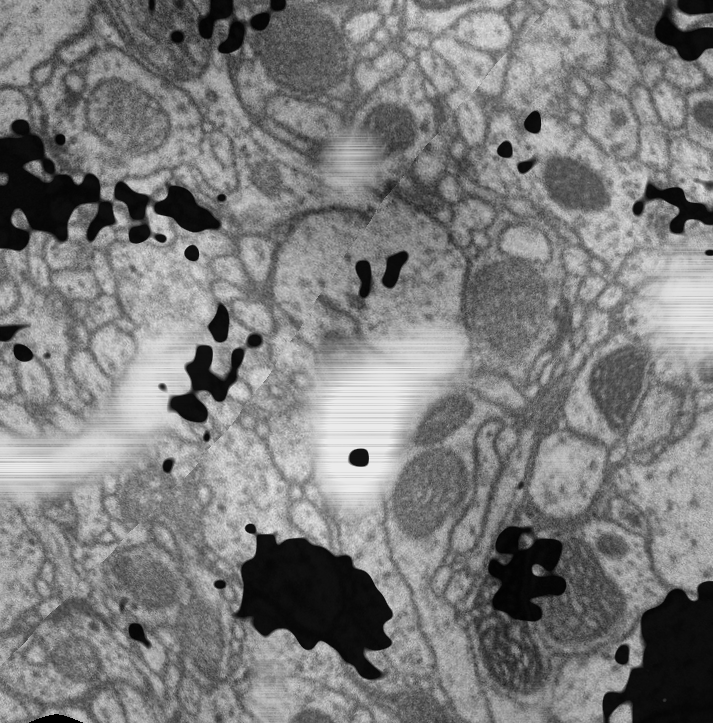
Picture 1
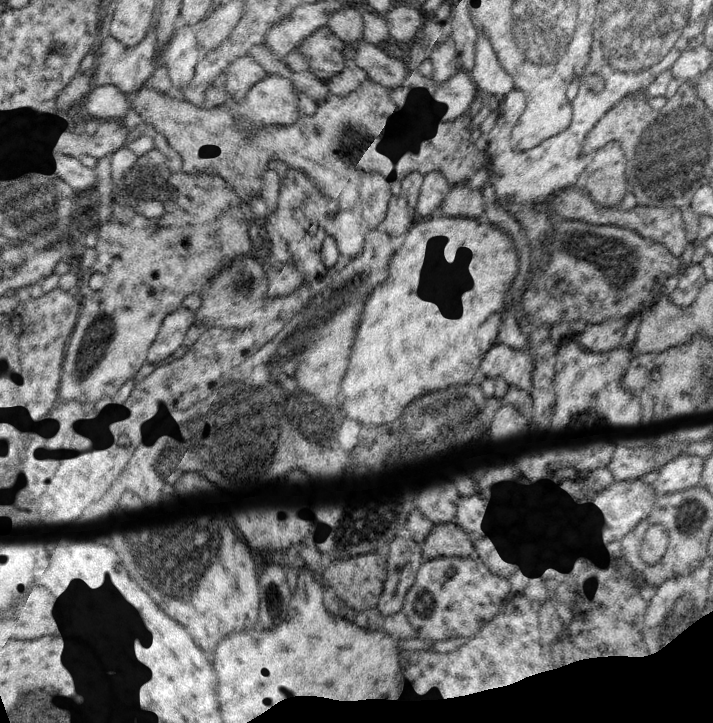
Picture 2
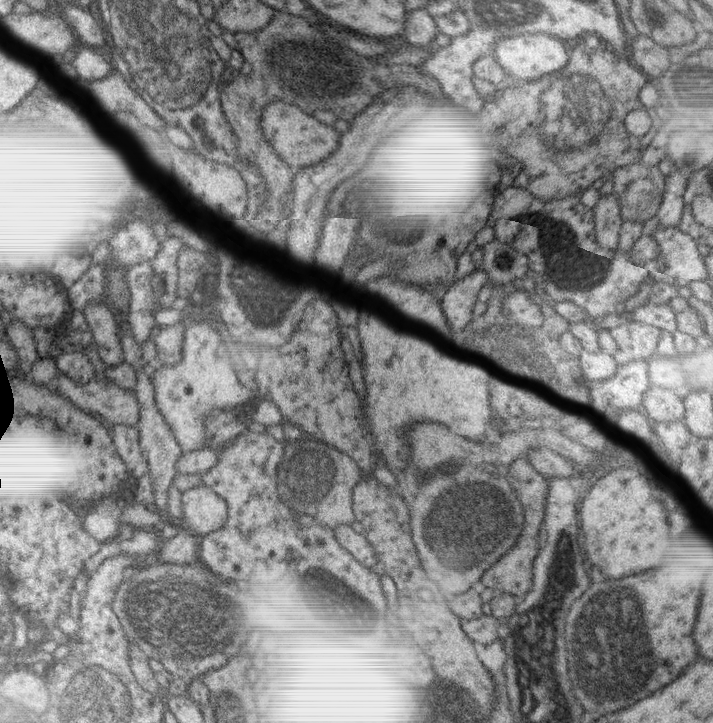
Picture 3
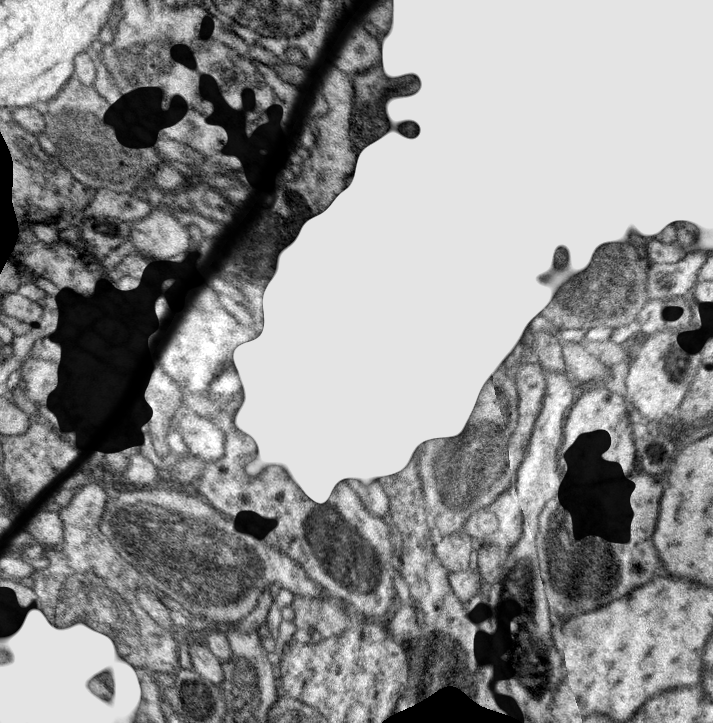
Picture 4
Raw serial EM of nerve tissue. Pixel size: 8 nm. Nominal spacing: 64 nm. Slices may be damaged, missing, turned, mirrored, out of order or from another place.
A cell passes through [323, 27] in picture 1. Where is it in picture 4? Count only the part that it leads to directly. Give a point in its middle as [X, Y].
[262, 240]

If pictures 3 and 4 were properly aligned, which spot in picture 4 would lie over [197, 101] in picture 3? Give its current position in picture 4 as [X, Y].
[302, 34]

